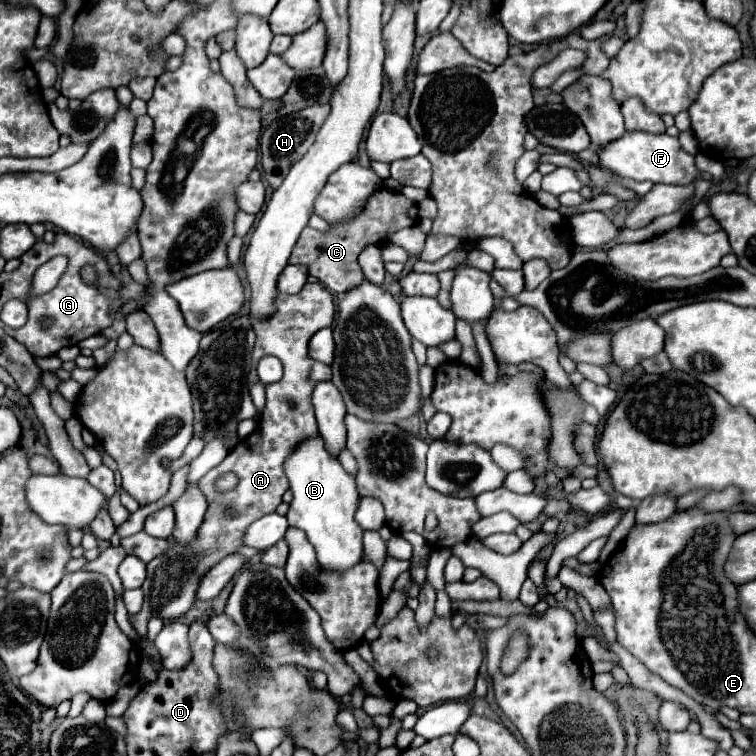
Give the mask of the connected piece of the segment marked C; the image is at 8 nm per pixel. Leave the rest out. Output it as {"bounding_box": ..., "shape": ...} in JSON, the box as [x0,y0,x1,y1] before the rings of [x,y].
{"bounding_box":[289,188,417,294],"shape":[[[387,188],[375,190],[371,198],[367,198],[367,206],[363,206],[363,214],[351,218],[351,222],[341,222],[339,226],[329,226],[327,232],[319,232],[315,228],[303,228],[289,264],[303,264],[309,268],[309,274],[319,278],[323,286],[331,292],[343,294],[345,290],[363,282],[363,272],[357,268],[357,256],[367,244],[381,244],[385,234],[397,232],[401,228],[417,224],[417,204],[407,200],[401,192],[393,192]]]}

